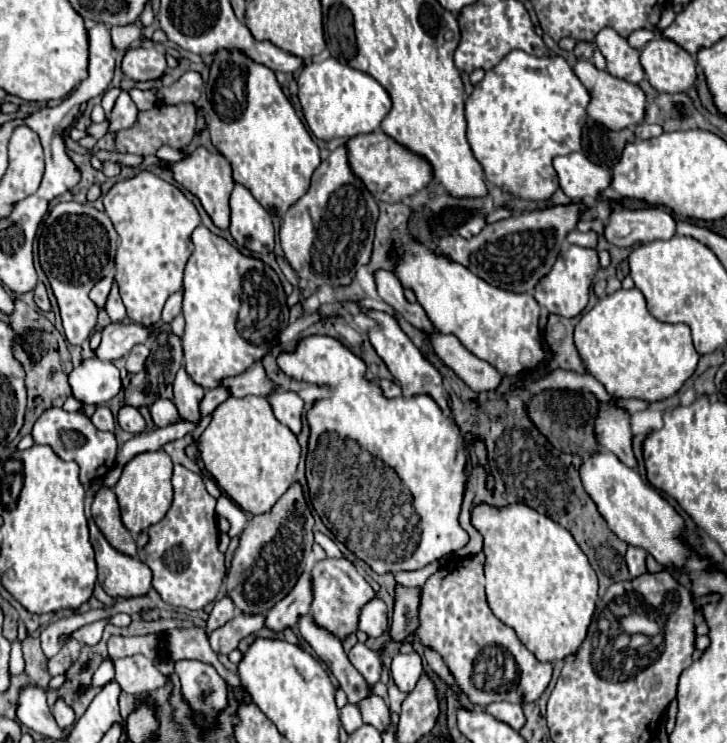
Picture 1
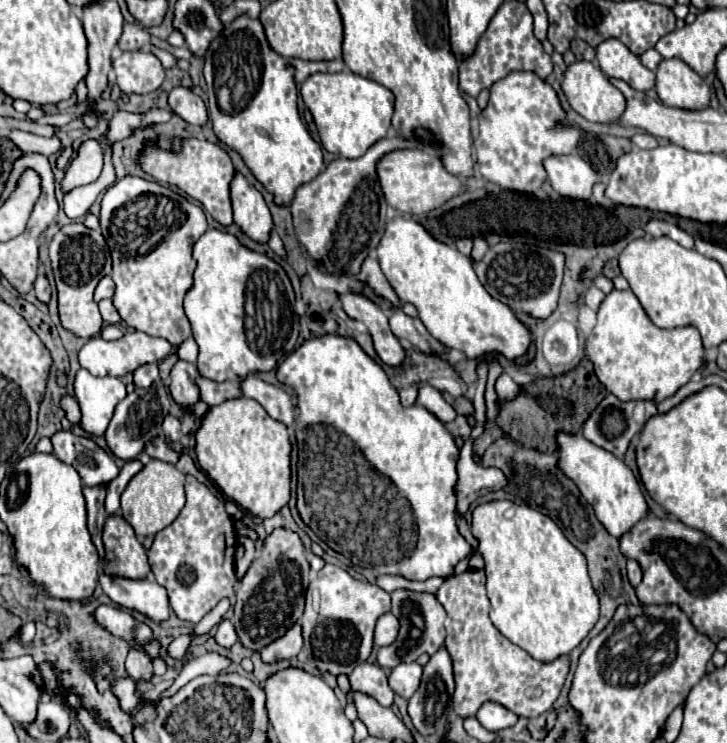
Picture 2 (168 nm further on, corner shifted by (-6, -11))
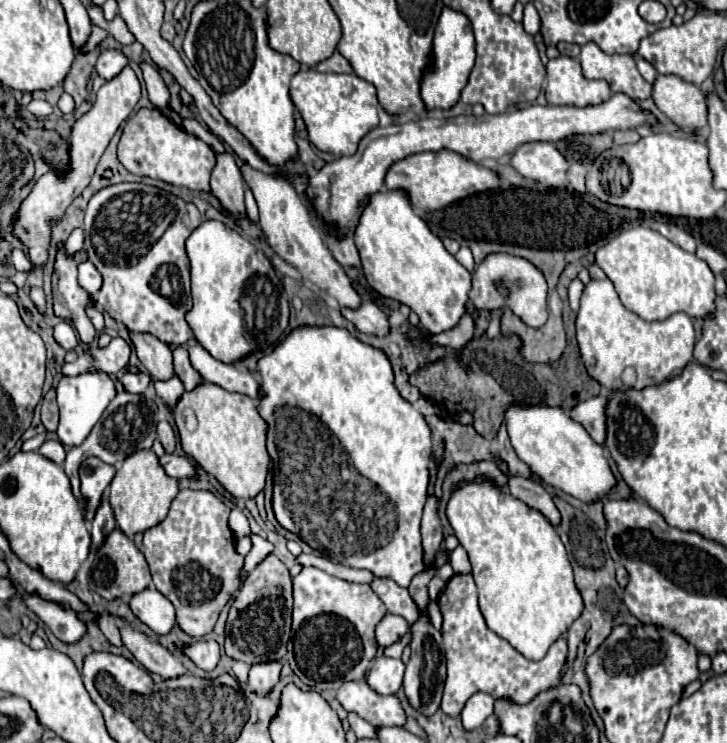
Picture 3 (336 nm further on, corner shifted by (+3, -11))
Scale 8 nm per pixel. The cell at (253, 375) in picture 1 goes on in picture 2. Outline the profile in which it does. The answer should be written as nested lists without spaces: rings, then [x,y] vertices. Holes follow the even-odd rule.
[[[197,378],[199,390],[201,390],[201,400],[209,406],[223,404],[223,400],[233,400],[241,398],[241,386],[237,382],[213,382],[207,378]]]

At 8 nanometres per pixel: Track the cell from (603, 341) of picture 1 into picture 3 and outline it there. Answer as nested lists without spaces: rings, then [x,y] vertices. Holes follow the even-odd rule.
[[[590,280],[584,286],[580,298],[576,340],[588,374],[606,390],[624,390],[620,376],[628,366],[632,366],[638,374],[634,388],[642,390],[650,384],[660,384],[662,380],[680,372],[692,360],[696,332],[692,318],[684,312],[678,312],[660,322],[646,322],[622,306],[610,280]]]

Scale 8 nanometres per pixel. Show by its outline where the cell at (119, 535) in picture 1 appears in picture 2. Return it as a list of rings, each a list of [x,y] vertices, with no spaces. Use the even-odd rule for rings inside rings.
[[[121,514],[107,516],[103,526],[105,570],[125,578],[145,578],[149,572],[147,552]]]

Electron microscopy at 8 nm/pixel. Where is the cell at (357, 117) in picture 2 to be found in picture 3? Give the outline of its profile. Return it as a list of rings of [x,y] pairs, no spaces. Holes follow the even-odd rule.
[[[302,68],[290,82],[290,98],[306,124],[308,140],[318,150],[334,156],[354,154],[366,132],[378,126],[376,88],[356,74],[334,74]]]

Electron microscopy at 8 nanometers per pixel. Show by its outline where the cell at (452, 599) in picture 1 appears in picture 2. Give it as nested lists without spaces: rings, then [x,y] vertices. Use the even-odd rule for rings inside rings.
[[[467,570],[459,576],[445,578],[437,590],[437,600],[447,612],[447,652],[453,660],[455,694],[453,710],[459,716],[475,714],[481,704],[497,702],[517,716],[537,718],[547,712],[559,698],[569,658],[561,656],[551,664],[531,658],[523,648],[507,640],[489,620],[489,598],[485,592],[485,570]]]

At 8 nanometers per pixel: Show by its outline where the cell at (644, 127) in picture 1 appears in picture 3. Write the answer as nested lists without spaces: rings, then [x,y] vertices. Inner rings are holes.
[[[616,130],[614,132],[614,144],[630,144],[630,142],[638,142],[640,136],[636,130]]]

